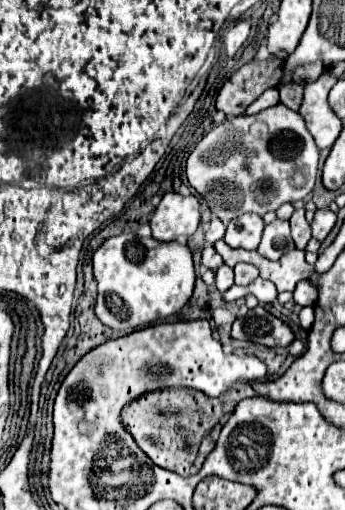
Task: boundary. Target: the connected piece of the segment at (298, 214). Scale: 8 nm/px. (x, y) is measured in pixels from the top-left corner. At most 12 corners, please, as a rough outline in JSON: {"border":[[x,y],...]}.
{"border":[[304,208],[294,210],[290,218],[292,240],[304,250],[312,238],[310,224],[304,218]]}

